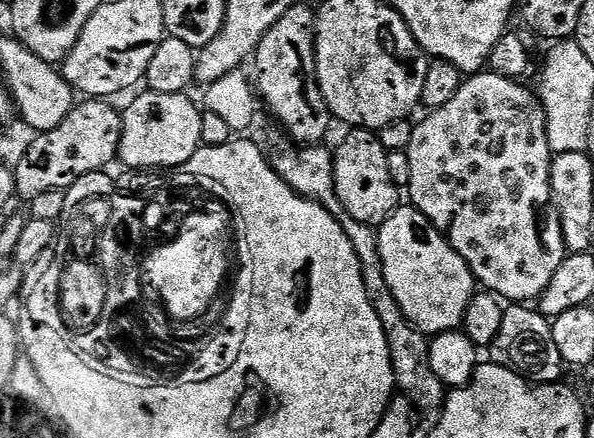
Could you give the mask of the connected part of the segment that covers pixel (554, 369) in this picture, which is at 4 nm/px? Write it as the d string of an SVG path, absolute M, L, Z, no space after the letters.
M507 306L503 309L501 331L493 338L489 349L490 363L513 370L532 384L553 384L564 379L565 365L557 342L553 342L551 320L531 306Z

